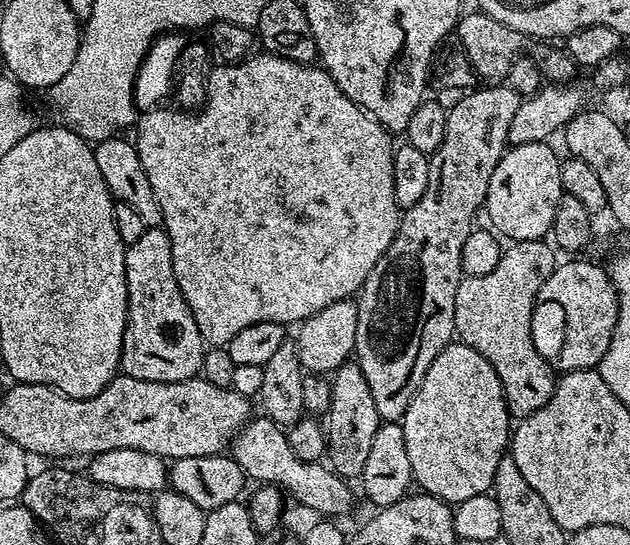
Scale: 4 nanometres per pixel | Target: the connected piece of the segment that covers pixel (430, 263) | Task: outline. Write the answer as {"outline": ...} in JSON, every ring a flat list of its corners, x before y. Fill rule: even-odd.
{"outline":[[488,84,480,88,484,90,476,89,472,88,467,92,461,93,457,97,460,99,452,107,450,105,447,107,448,119,444,125,442,144,428,159,430,180,426,184,426,192,422,196,422,200,418,200,418,204,414,204,410,209,403,211,400,227,390,244,390,248,386,248,382,260,378,260,378,264,374,264,374,272,370,272,370,276,364,281,364,285,358,294,358,301,356,302,356,307,358,308,358,336,356,337,354,358,362,368,362,376,366,376,366,384,370,384,370,392,374,396,374,408,378,408,378,416,385,422,400,422,403,419,410,400,418,392,418,388,426,376,426,368,430,368,430,364,434,364,434,356,438,356,438,352,442,352,442,348,446,348,448,343,453,341,456,332,456,325,454,324,454,292,458,292,458,284,462,277,460,269,462,264,462,244,466,244,466,236,470,236,470,232,474,229,475,222,472,221,475,220,476,213,479,210,481,213,482,207,487,203,490,176,494,176,494,168,502,160,504,151,509,149,508,133,510,132,510,123,514,121,514,112,518,112,520,107,522,101,521,94,512,90,507,84]]}

